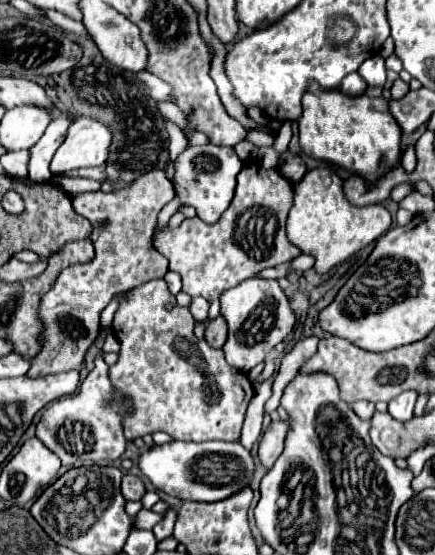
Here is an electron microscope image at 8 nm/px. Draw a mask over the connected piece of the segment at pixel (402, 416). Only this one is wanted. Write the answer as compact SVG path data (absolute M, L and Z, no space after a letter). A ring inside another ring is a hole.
M404 391L400 397L394 397L388 403L388 413L396 419L396 421L408 421L412 419L412 411L414 411L414 403L416 403L416 393L414 391Z

